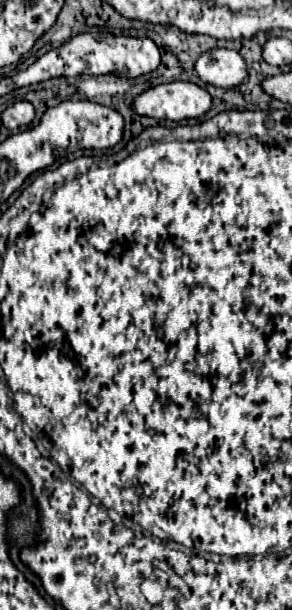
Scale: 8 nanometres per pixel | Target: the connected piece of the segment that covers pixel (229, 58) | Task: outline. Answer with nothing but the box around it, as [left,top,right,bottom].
[196,47,246,89]

